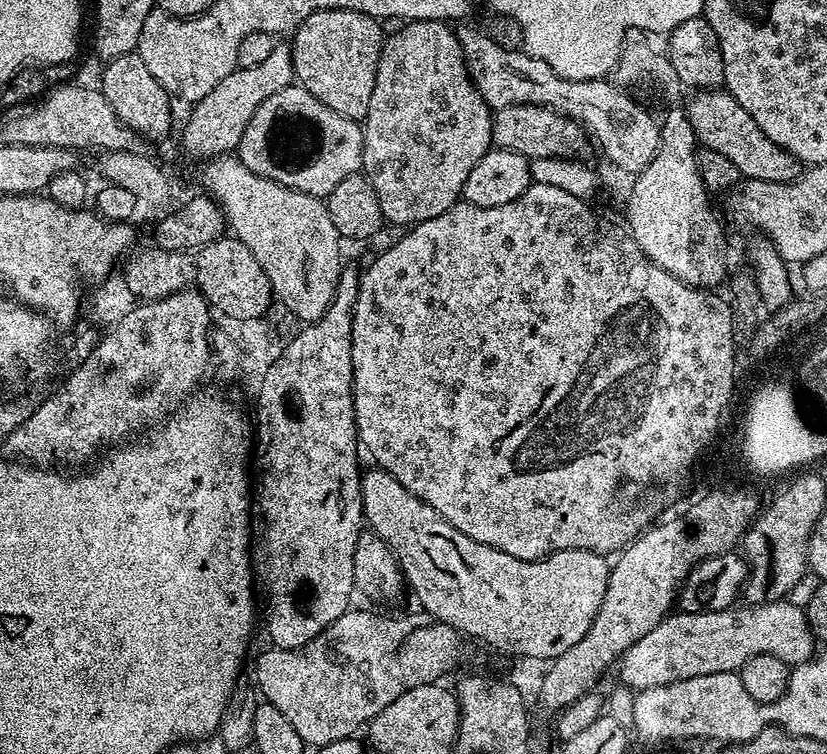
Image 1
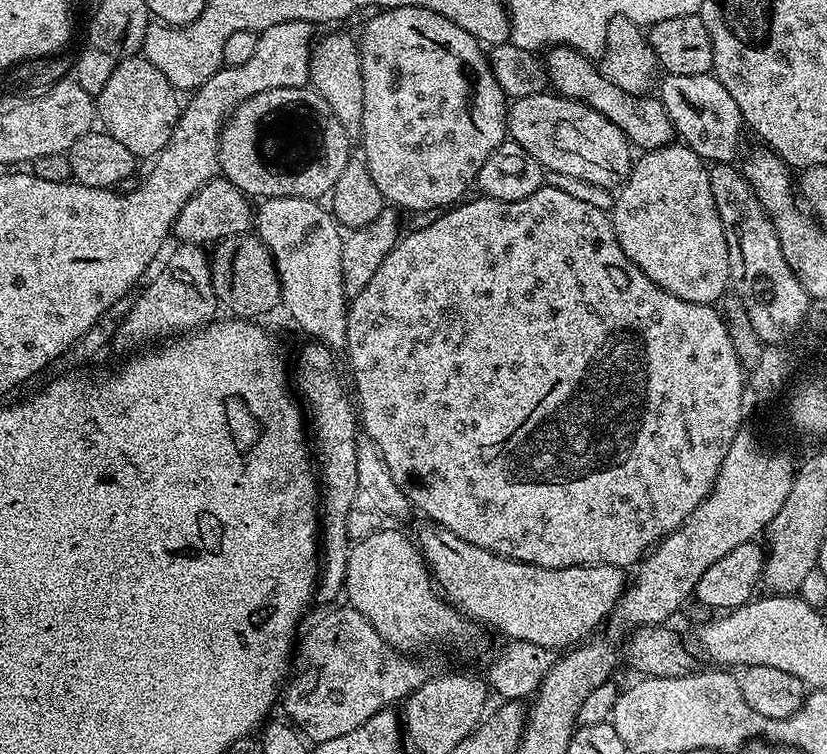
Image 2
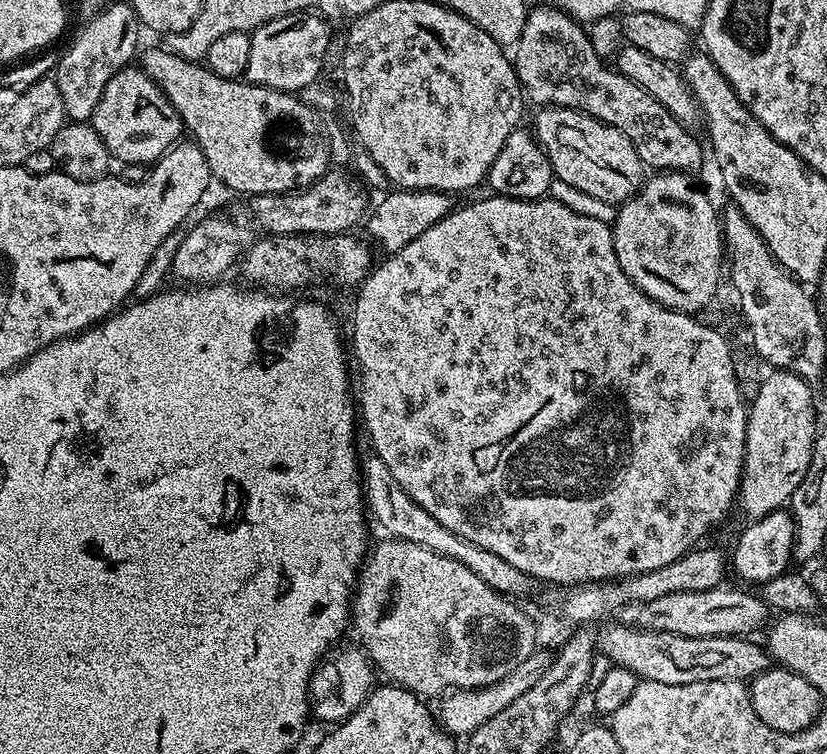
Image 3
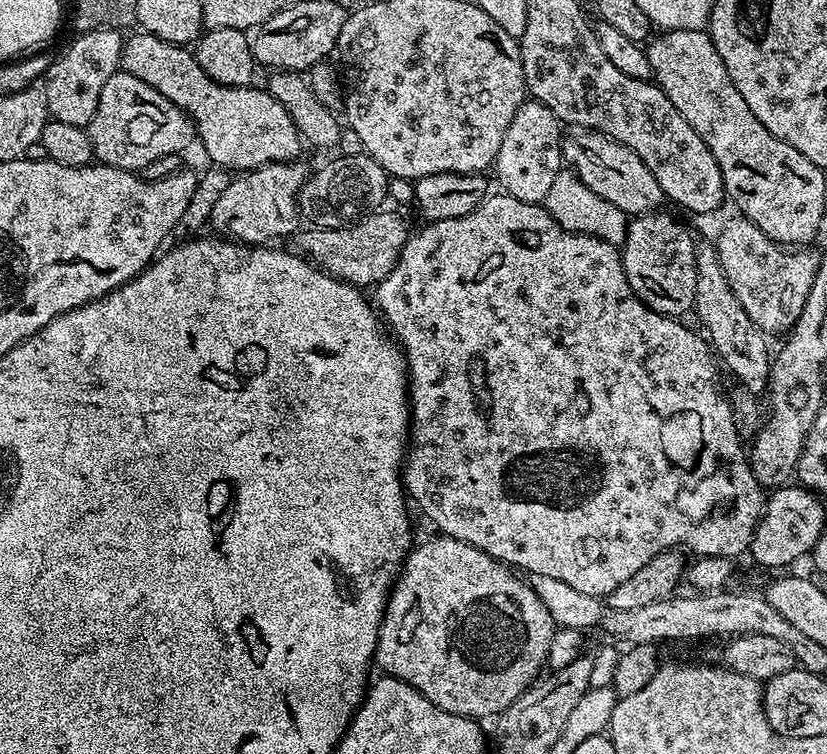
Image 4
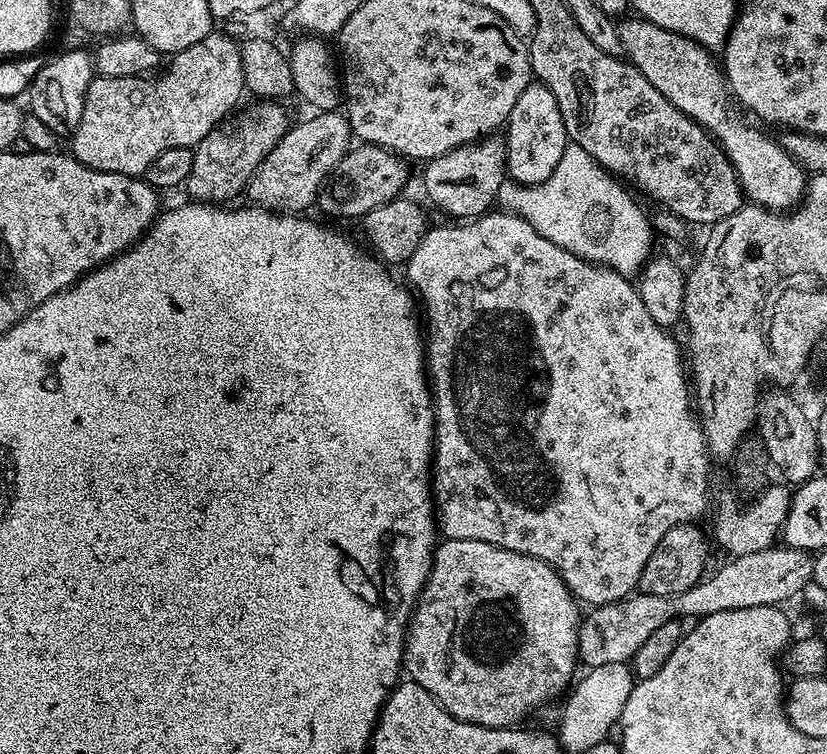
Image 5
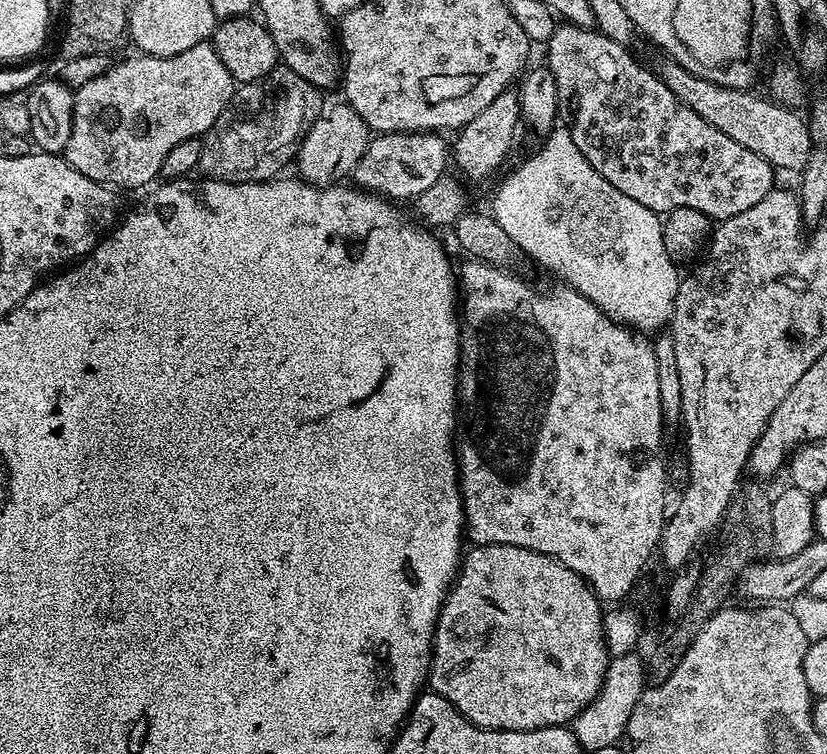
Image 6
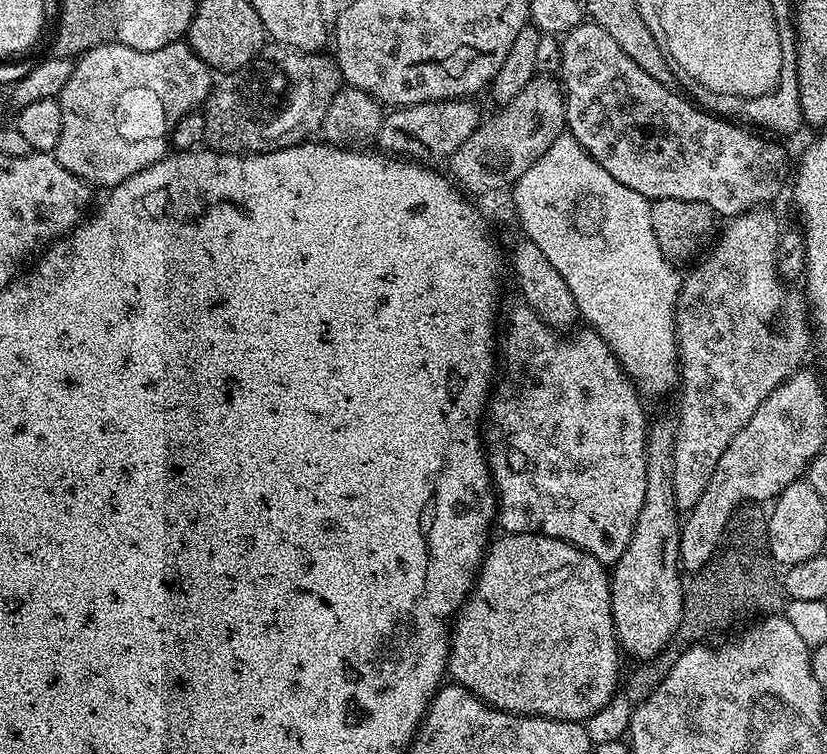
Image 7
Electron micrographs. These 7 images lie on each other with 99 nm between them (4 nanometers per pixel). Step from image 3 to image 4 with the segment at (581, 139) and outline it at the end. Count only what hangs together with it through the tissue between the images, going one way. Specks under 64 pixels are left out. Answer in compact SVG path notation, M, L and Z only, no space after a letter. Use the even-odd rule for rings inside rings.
M578 130L571 134L561 143L561 157L594 194L617 206L630 218L655 213L663 207L661 205L666 202L664 191L638 154L600 132Z

